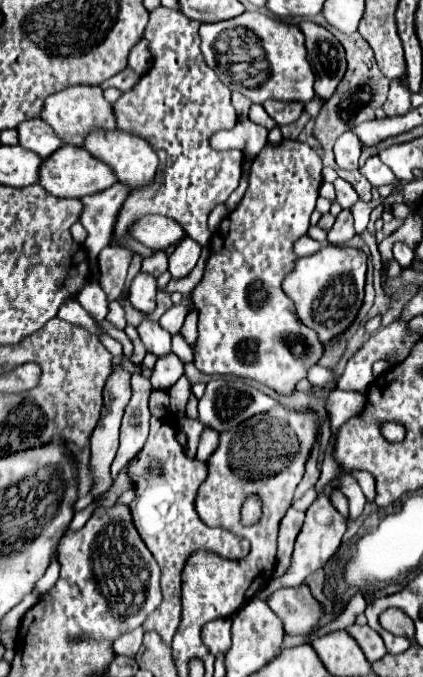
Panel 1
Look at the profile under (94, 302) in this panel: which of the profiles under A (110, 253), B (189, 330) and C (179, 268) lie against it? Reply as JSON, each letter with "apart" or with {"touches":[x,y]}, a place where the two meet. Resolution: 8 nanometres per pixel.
{"A":{"touches":[104,291]},"B":"apart","C":"apart"}

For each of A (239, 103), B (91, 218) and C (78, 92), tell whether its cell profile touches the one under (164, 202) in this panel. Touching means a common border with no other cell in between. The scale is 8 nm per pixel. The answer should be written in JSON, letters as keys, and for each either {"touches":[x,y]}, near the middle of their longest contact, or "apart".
{"A":{"touches":[234,108]},"B":{"touches":[117,215]},"C":{"touches":[114,116]}}

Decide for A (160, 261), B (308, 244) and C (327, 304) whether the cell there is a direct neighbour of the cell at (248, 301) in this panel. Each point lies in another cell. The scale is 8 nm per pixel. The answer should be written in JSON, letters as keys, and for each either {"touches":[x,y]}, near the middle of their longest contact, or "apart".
{"A":"apart","B":{"touches":[294,243]},"C":{"touches":[281,282]}}

